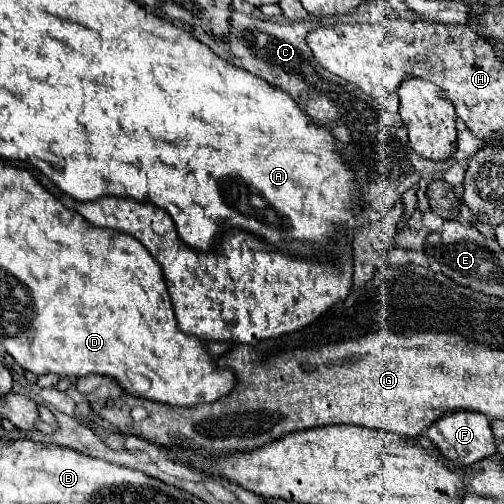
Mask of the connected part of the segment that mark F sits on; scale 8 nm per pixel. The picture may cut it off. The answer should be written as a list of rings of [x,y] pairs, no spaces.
[[[457,411],[453,415],[445,415],[445,419],[439,419],[429,427],[429,439],[437,445],[441,455],[449,461],[455,461],[459,465],[473,465],[477,461],[483,461],[491,455],[495,455],[495,439],[491,433],[491,421],[485,415],[477,415],[471,411]]]

